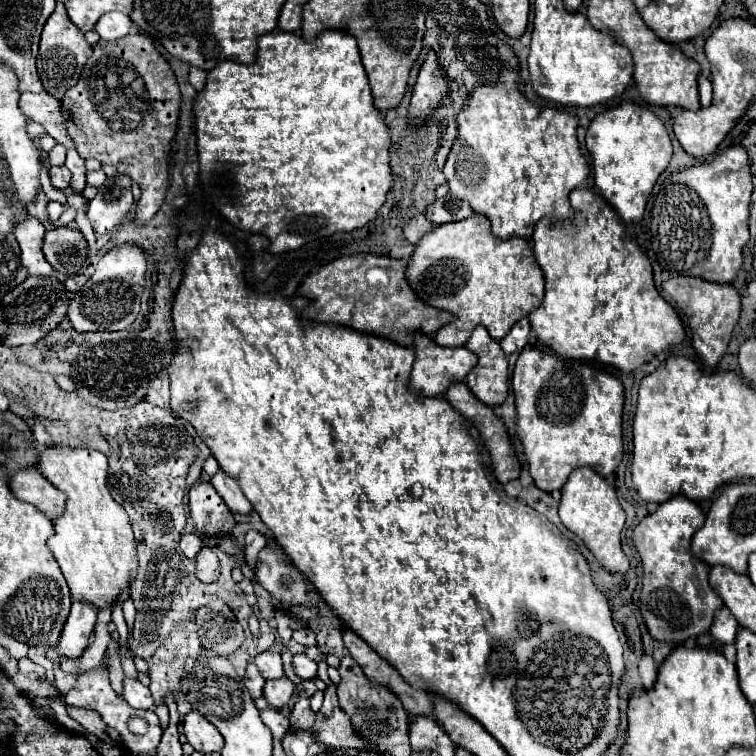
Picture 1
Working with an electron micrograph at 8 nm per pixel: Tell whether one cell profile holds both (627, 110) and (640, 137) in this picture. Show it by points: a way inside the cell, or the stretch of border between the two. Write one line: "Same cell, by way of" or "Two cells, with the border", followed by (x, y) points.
Same cell, by way of (621, 129)

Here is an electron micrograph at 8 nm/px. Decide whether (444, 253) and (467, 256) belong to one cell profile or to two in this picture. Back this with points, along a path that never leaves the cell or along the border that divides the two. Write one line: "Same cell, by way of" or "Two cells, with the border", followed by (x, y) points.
Same cell, by way of (455, 250)

